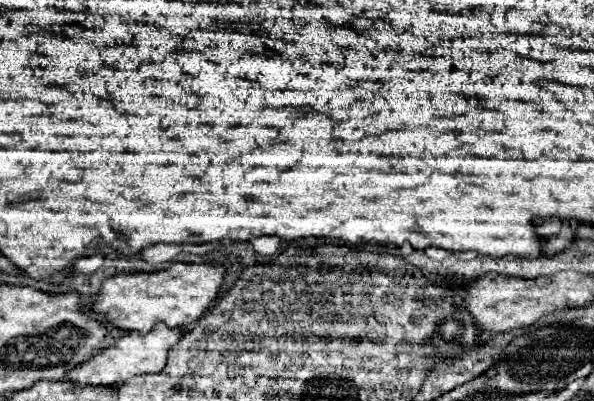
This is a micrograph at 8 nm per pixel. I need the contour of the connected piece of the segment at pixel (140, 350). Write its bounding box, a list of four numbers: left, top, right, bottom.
[66,323,182,385]

